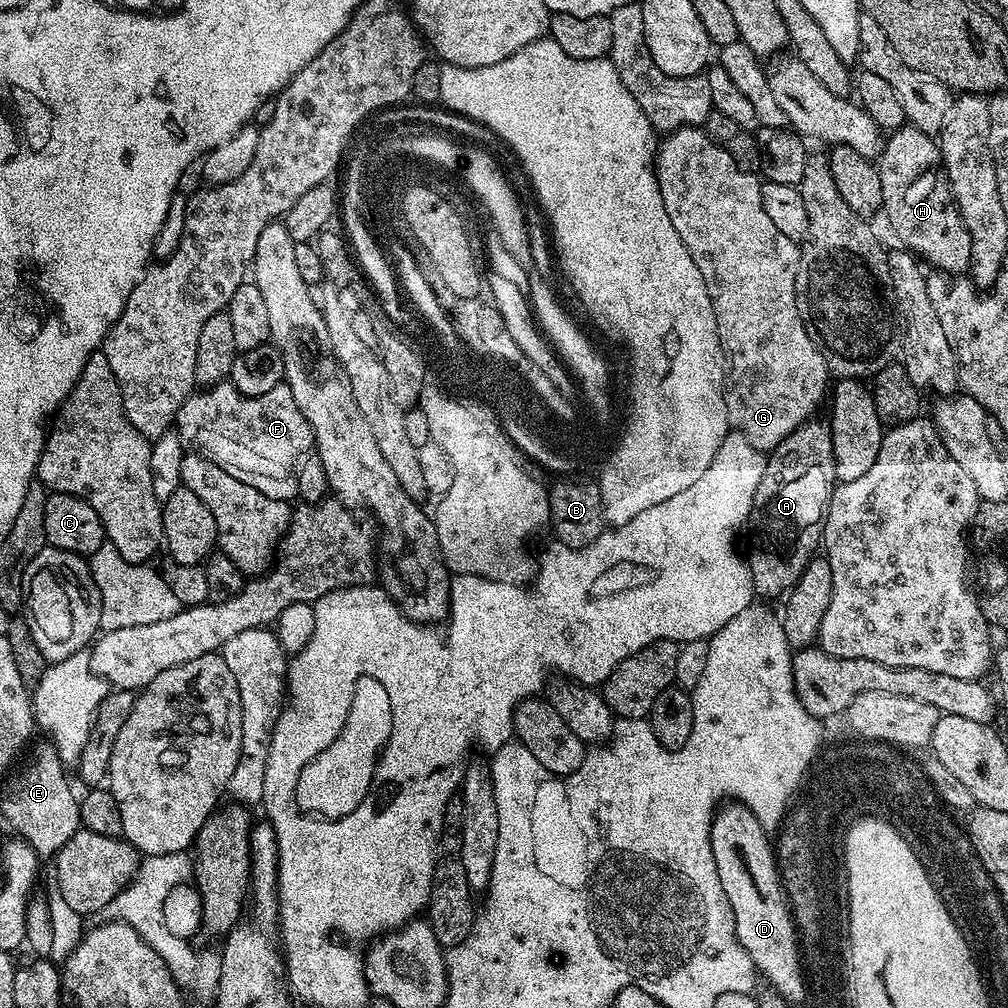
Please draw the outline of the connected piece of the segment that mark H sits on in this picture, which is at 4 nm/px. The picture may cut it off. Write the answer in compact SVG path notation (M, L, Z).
M911 126L895 129L885 139L878 167L884 199L882 212L888 215L897 238L904 243L901 245L925 265L933 264L937 273L967 273L970 234L952 199L952 185L944 175L939 143L929 133Z

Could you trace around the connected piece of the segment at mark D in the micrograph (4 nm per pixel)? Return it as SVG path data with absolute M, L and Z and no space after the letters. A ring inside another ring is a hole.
M728 802L712 818L712 853L722 882L722 890L736 915L736 933L738 942L750 954L757 973L769 980L771 991L784 1000L799 1002L806 996L806 973L802 967L802 949L796 935L796 923L792 920L792 910L784 895L784 885L780 883L780 869L776 862L773 841L768 840L769 833L758 822L749 808L739 802Z

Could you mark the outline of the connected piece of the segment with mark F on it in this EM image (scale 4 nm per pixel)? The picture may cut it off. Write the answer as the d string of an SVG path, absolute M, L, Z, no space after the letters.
M229 382L211 385L207 390L193 391L188 401L178 410L174 431L180 435L185 449L222 466L222 470L226 470L226 474L233 478L238 478L238 482L246 482L246 486L262 490L266 498L278 498L289 502L297 499L296 470L301 459L309 455L314 448L310 426L306 418L302 418L302 410L298 410L294 394L290 394L287 382L274 386L260 397L246 397Z

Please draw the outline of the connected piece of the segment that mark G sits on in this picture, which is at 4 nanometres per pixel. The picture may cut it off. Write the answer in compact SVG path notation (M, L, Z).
M703 127L678 128L675 132L667 133L659 141L655 165L658 190L662 194L662 206L666 206L666 214L670 214L671 224L674 225L674 230L678 230L678 238L682 238L682 246L686 246L690 258L694 258L694 266L698 266L698 270L702 273L702 282L706 282L706 290L710 294L718 338L726 357L724 397L729 425L735 431L737 428L757 448L755 449L757 453L771 453L772 449L778 447L790 433L801 428L803 424L807 424L819 413L816 411L819 410L823 400L825 403L826 393L830 388L830 373L826 362L822 358L819 346L812 341L812 336L806 330L806 326L802 326L802 318L798 314L796 305L796 275L798 274L801 245L797 241L786 238L786 234L781 234L774 226L774 222L770 222L770 217L766 215L766 209L762 206L761 181L755 180L757 177L753 173L740 169L734 162L734 158L730 158L730 154L726 154L723 148L718 148L708 137Z

